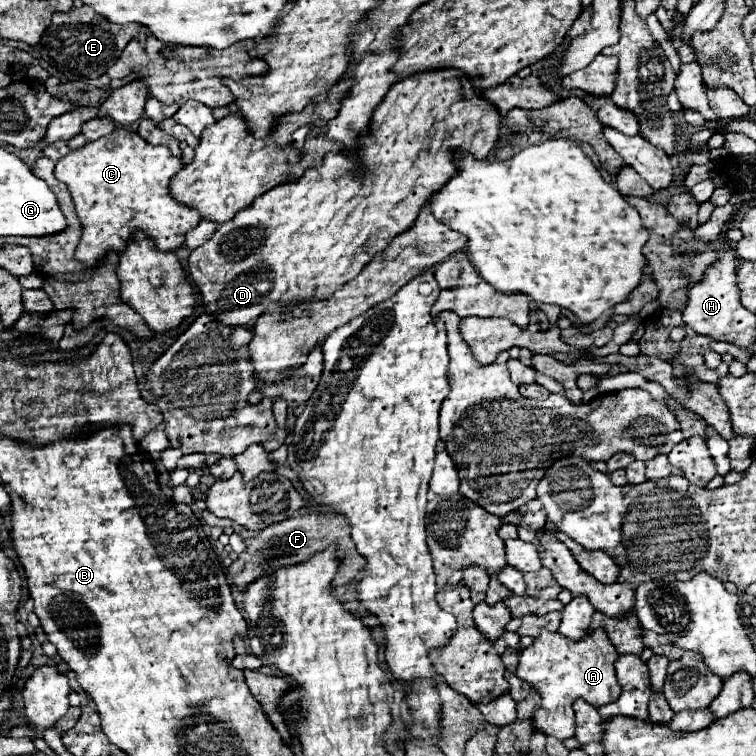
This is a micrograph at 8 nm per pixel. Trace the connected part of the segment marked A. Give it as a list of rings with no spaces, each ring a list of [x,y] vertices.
[[[601,628],[579,642],[571,642],[557,632],[541,630],[541,636],[533,642],[533,646],[519,654],[519,666],[515,672],[519,680],[531,684],[531,688],[541,696],[541,704],[531,718],[533,728],[547,736],[555,736],[557,740],[565,740],[575,734],[575,714],[571,706],[577,698],[583,698],[595,708],[617,700],[621,692],[615,676],[617,656],[617,650]]]

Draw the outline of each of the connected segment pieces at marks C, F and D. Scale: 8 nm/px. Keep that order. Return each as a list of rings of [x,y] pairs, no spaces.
[[[115,128],[111,136],[103,136],[101,140],[87,142],[83,148],[73,150],[65,158],[61,158],[55,166],[55,178],[67,184],[77,216],[83,224],[83,236],[75,250],[75,258],[85,268],[93,268],[93,264],[97,264],[97,260],[101,260],[101,256],[105,256],[109,248],[113,248],[113,252],[117,254],[123,252],[131,234],[137,230],[145,232],[161,252],[179,250],[185,244],[187,230],[195,228],[201,222],[201,214],[195,208],[179,204],[169,194],[169,182],[181,168],[183,168],[183,162],[175,158],[169,152],[169,148],[153,146],[147,140],[143,140],[139,134],[129,132],[125,128]]]
[[[311,512],[305,516],[291,516],[279,524],[267,526],[263,528],[257,536],[247,538],[245,540],[247,548],[245,552],[239,554],[239,558],[233,562],[227,578],[233,586],[249,586],[253,580],[259,580],[261,576],[267,576],[269,572],[273,572],[273,568],[283,568],[289,564],[301,564],[305,560],[309,560],[311,556],[315,556],[317,552],[323,552],[327,546],[335,544],[335,554],[337,560],[341,562],[335,578],[331,580],[331,588],[349,584],[355,580],[355,576],[363,570],[365,566],[365,558],[361,558],[361,554],[355,550],[353,538],[351,538],[351,526],[345,522],[345,518],[335,512]]]
[[[457,70],[421,72],[421,74],[415,74],[415,76],[409,76],[409,78],[401,80],[401,82],[395,82],[389,88],[389,92],[385,94],[383,102],[373,112],[369,134],[361,138],[361,164],[365,166],[365,178],[357,180],[355,176],[349,176],[349,168],[353,168],[353,160],[349,160],[349,156],[341,156],[341,152],[339,154],[327,152],[319,166],[311,166],[311,168],[305,170],[305,174],[299,180],[293,180],[293,182],[287,182],[287,184],[279,184],[273,190],[269,190],[267,194],[259,196],[249,208],[237,212],[237,216],[233,220],[229,220],[229,224],[221,224],[209,242],[205,242],[203,246],[195,248],[191,252],[191,256],[189,256],[189,274],[191,274],[193,282],[199,282],[199,292],[201,292],[199,296],[203,298],[203,302],[205,304],[215,304],[215,320],[219,324],[225,324],[225,326],[235,326],[235,324],[247,326],[247,324],[253,324],[257,320],[257,316],[261,316],[265,312],[265,304],[281,300],[291,308],[297,302],[309,302],[309,300],[331,296],[337,288],[341,288],[343,284],[353,280],[365,268],[365,264],[369,264],[373,260],[375,254],[383,252],[397,234],[401,234],[401,232],[405,232],[405,230],[409,230],[413,226],[413,222],[419,216],[419,210],[425,206],[425,202],[429,202],[429,196],[433,196],[433,192],[439,192],[443,188],[443,184],[447,184],[449,176],[457,174],[457,166],[453,162],[455,160],[453,152],[457,148],[473,154],[479,160],[485,160],[489,156],[489,152],[493,150],[495,142],[499,140],[501,116],[487,100],[481,98],[481,92],[475,92],[475,80],[469,80],[467,76],[465,78],[462,77],[463,74],[457,72]]]

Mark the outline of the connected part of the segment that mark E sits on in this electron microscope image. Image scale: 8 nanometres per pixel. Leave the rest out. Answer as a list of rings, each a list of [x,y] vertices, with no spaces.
[[[81,6],[69,12],[53,14],[53,22],[41,38],[39,54],[51,76],[61,80],[93,80],[115,64],[131,40],[139,40],[141,46],[145,46],[145,38],[147,30],[141,24],[111,24],[103,20],[103,16],[99,16],[93,8]]]

